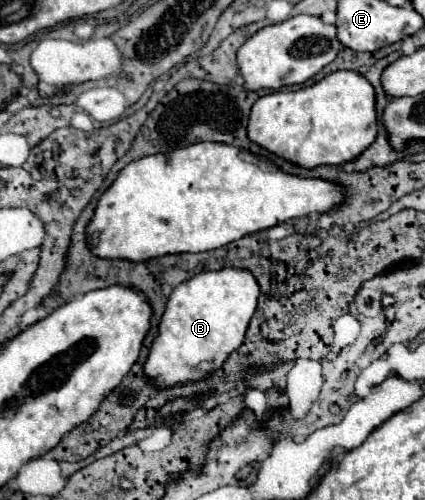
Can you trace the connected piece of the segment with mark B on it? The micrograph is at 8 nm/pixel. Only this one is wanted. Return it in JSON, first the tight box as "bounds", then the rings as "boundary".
{"bounds":[145,267,259,389],"boundary":[[[223,267],[223,271],[205,271],[183,281],[171,293],[163,313],[159,335],[153,341],[145,375],[159,389],[177,383],[197,381],[217,371],[225,359],[243,343],[247,325],[255,313],[259,283],[251,271]]]}

